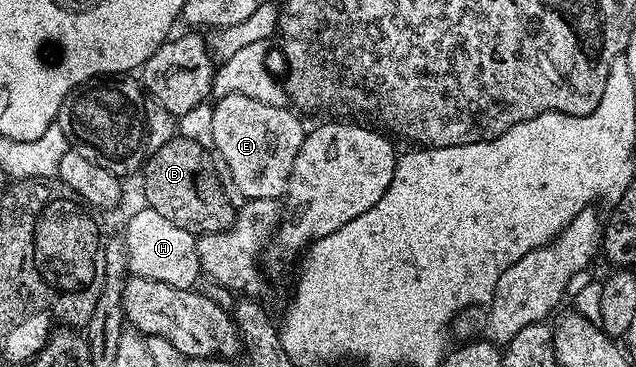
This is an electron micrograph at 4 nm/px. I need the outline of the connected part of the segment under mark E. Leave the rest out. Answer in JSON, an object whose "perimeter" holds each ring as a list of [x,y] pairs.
{"perimeter":[[[243,93],[222,95],[216,102],[213,116],[209,119],[209,131],[213,134],[211,147],[217,155],[221,154],[221,159],[241,194],[240,198],[280,200],[289,188],[291,169],[295,165],[295,157],[299,157],[299,149],[307,134],[307,127],[301,124],[302,116],[294,113],[288,106],[263,105],[263,101],[255,101],[255,97],[243,97]]]}

